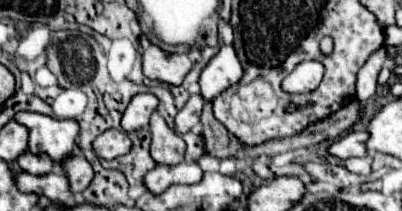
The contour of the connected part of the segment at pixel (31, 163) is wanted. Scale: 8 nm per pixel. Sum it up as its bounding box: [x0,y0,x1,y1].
[17,150,53,174]

